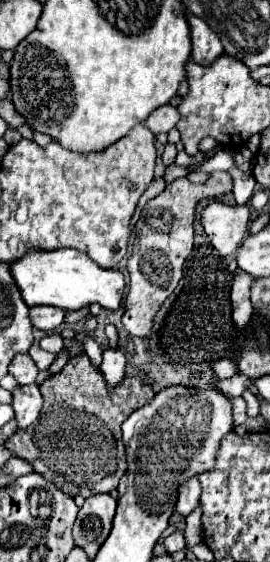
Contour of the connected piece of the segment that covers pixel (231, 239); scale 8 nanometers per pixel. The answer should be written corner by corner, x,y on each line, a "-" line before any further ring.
212,202
202,214
202,226
210,244
218,250
220,256
234,254
240,248
250,220
250,208
244,206
226,206
222,202

